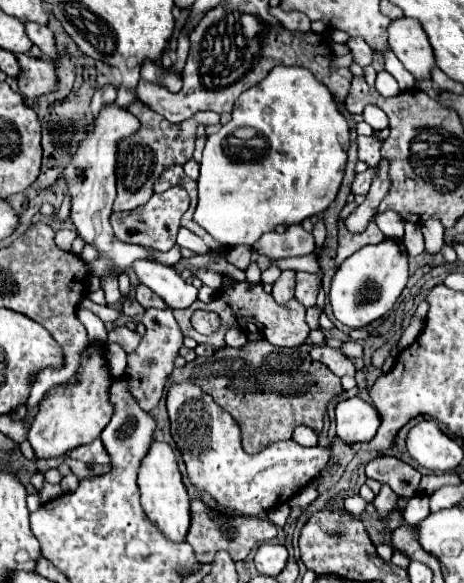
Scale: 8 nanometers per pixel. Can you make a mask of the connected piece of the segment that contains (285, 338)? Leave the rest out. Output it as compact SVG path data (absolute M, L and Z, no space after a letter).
M236 283L234 287L230 287L228 291L224 291L224 295L218 293L212 303L206 305L206 303L200 303L200 301L198 301L198 305L202 305L202 309L206 309L206 311L214 311L214 313L220 317L220 329L218 329L216 333L212 333L210 337L204 337L204 335L200 335L200 333L192 331L190 317L192 317L194 311L188 311L188 309L176 311L174 317L176 317L180 329L182 329L182 333L184 333L186 337L192 337L196 343L210 343L210 345L214 345L216 349L222 349L222 347L226 345L226 343L224 343L224 333L226 333L226 329L230 329L230 327L244 329L246 323L256 323L258 329L266 335L266 339L268 339L272 345L276 345L276 347L300 347L300 345L306 341L308 333L310 333L310 327L306 325L305 320L306 309L301 303L293 298L290 300L290 303L286 303L286 305L278 305L278 303L272 299L271 294L262 291L260 285L256 285L256 287L250 289L246 283Z

